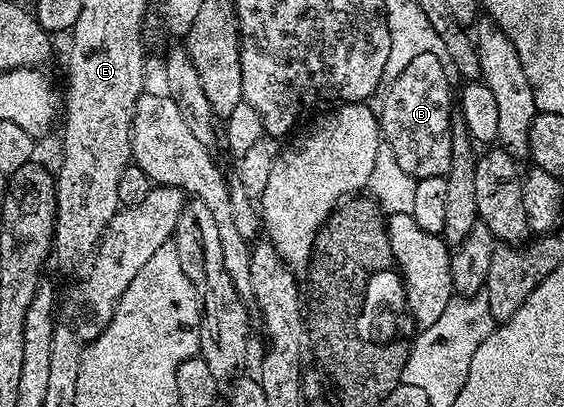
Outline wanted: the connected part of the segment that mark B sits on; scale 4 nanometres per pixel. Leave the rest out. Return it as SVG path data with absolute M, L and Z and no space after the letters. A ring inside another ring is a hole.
M425 52L410 61L400 76L387 83L386 90L387 87L384 114L382 110L382 134L394 152L394 160L402 164L402 172L417 180L447 176L452 159L454 86L446 76L442 61L437 55Z

